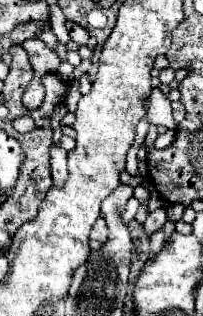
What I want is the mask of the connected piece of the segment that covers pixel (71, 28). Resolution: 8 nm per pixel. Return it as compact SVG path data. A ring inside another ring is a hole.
M66 21L66 28L69 32L70 39L76 41L79 46L88 43L88 37L90 37L90 35L86 33L86 29L82 29L80 25L76 25L76 23L72 23L72 21Z

